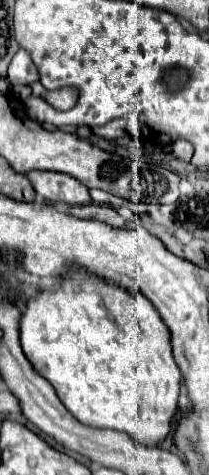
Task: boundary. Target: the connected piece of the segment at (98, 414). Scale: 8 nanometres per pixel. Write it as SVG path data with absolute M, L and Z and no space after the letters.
M81 275L61 279L59 289L39 291L27 303L21 317L21 345L33 369L55 387L61 403L83 425L123 431L147 447L157 447L173 431L181 371L173 359L165 323L141 295L129 295L129 291L117 291L109 283L81 279Z

